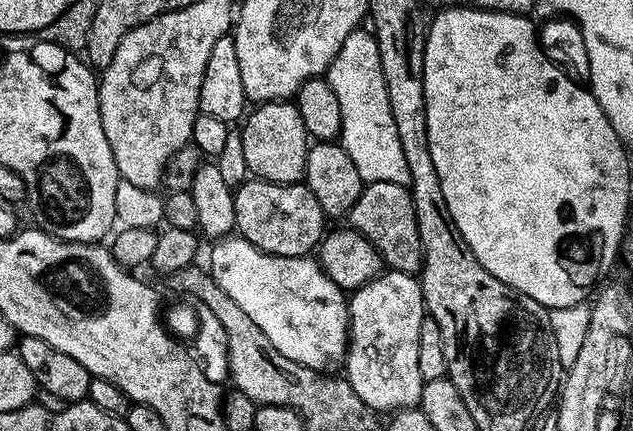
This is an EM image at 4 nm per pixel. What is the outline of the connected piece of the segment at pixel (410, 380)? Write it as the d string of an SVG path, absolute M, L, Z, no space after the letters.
M389 270L352 291L348 304L349 348L343 374L351 388L374 412L416 407L423 385L419 376L419 328L427 317L420 281L414 275Z

